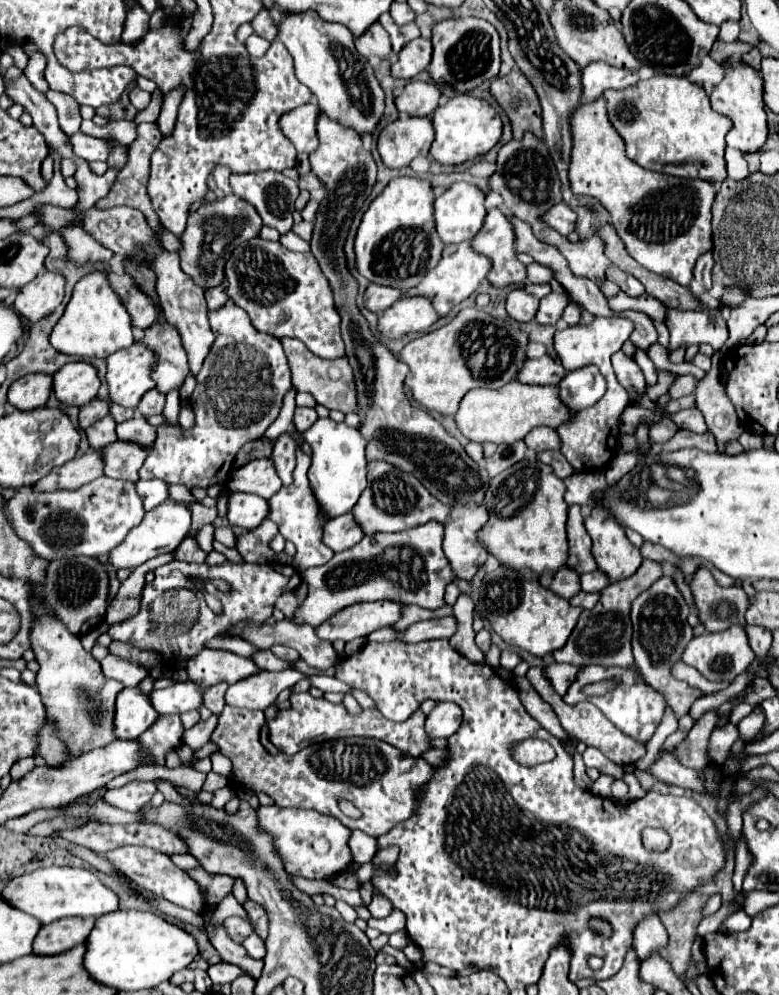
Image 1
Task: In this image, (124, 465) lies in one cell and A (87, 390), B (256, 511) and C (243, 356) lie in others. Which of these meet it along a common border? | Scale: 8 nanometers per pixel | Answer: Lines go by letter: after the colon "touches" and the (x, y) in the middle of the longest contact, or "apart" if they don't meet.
A: apart
B: apart
C: touches (142, 464)

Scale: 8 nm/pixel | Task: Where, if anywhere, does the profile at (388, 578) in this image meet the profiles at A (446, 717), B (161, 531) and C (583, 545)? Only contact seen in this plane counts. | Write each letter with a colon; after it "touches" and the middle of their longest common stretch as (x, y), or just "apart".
A: apart
B: apart
C: apart

